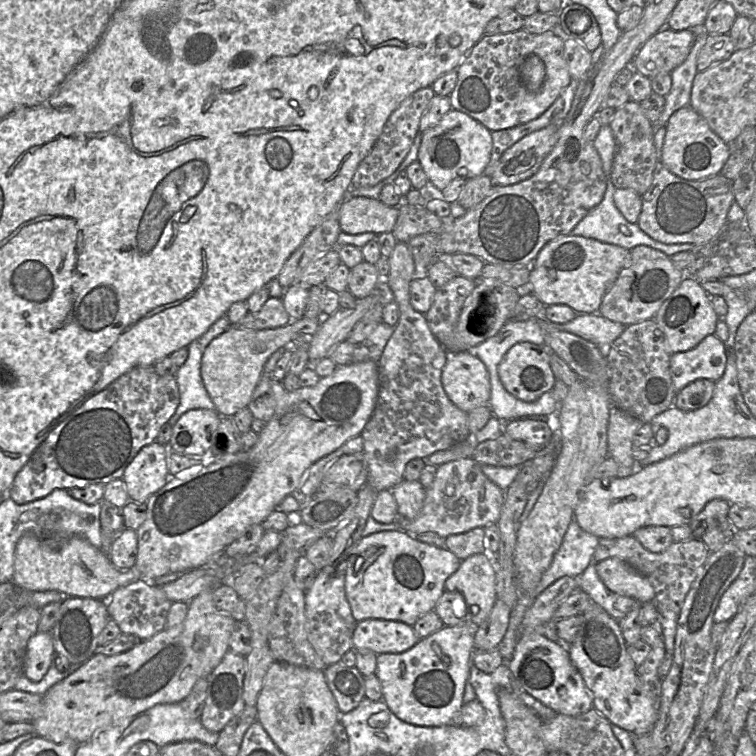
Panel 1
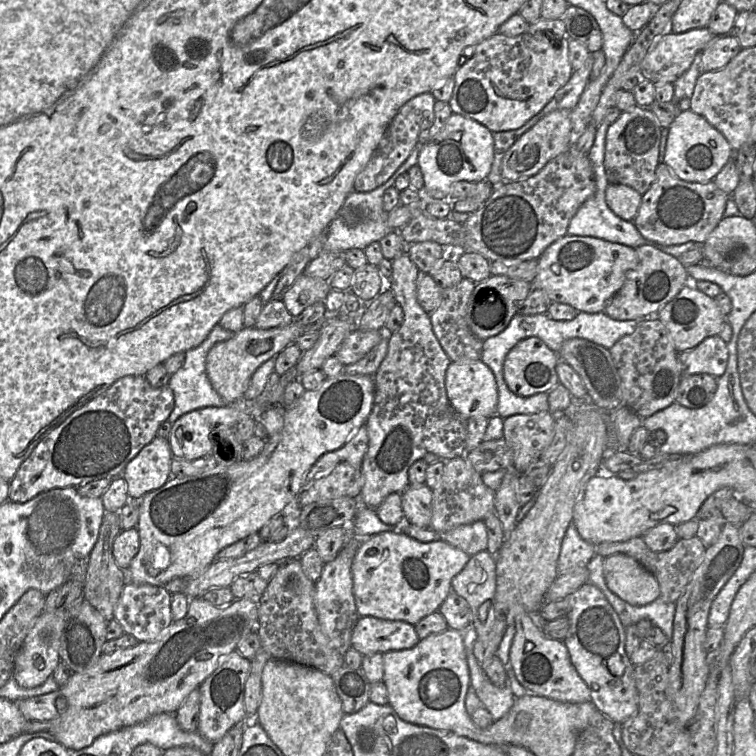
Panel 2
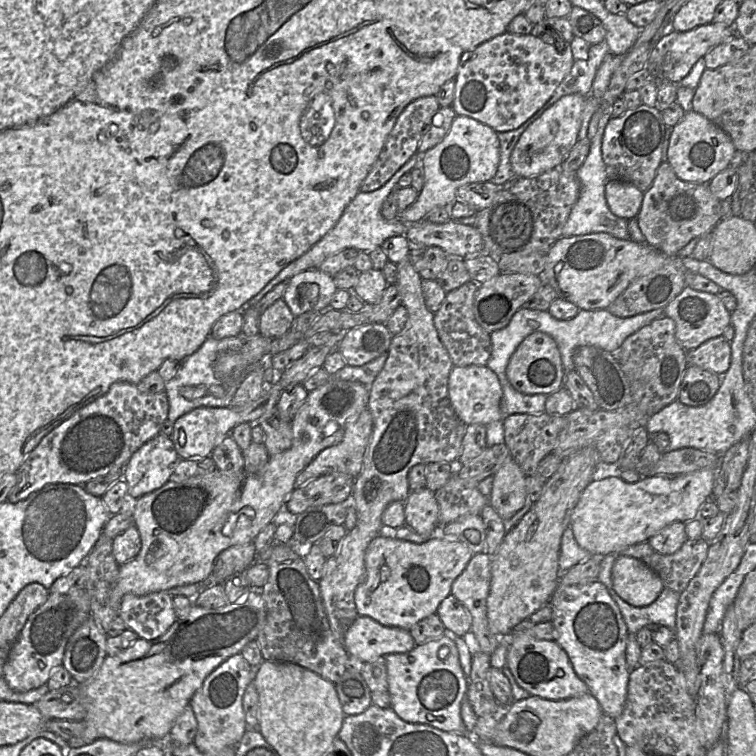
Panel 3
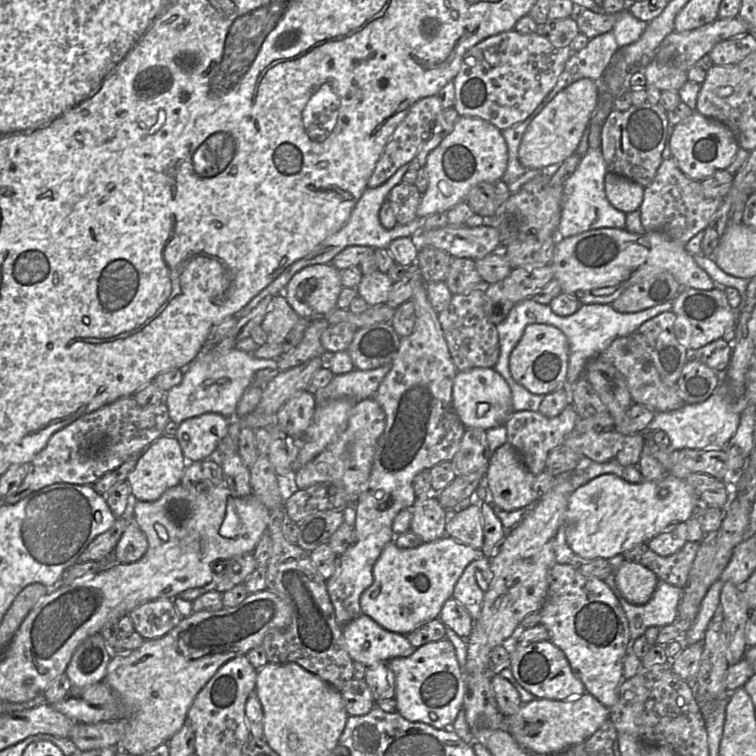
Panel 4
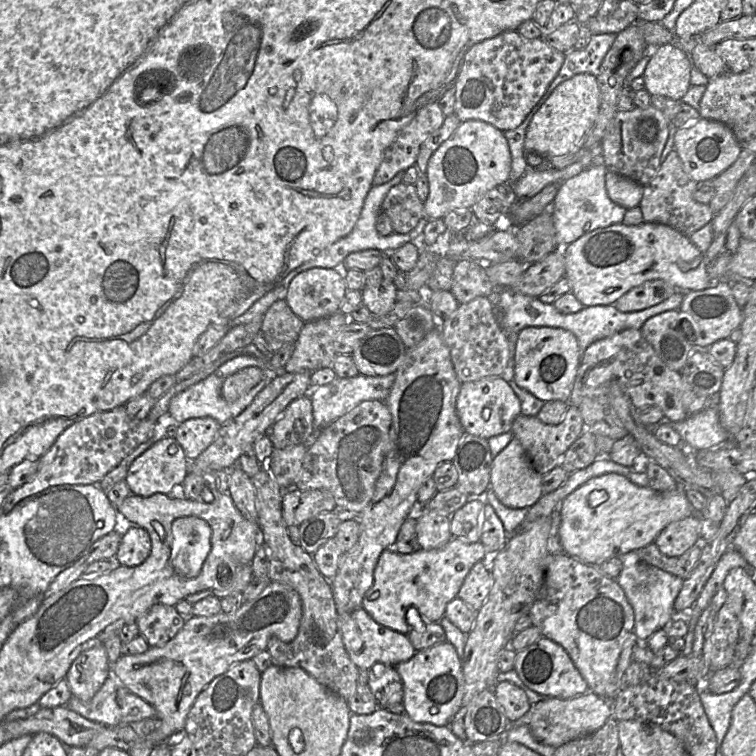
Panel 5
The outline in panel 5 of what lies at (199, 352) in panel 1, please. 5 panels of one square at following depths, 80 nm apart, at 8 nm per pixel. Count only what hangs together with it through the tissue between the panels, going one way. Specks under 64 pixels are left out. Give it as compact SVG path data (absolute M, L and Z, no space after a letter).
M240 355L227 360L206 379L196 383L195 385L189 387L172 398L168 408L169 419L172 422L181 424L182 422L191 418L211 417L215 419L221 426L225 425L227 422L241 414L253 402L255 397L268 384L268 381L272 375L266 374L266 377L263 377L256 386L254 386L251 390L249 390L246 394L234 402L225 401L221 395L221 389L224 380L228 376L244 368L259 367L263 369L264 365L268 365L268 361L260 361L259 359L249 355Z

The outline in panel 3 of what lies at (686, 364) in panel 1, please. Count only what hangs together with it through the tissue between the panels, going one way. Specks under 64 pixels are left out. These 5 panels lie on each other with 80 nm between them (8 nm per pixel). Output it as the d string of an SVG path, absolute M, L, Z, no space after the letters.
M722 336L705 341L696 349L687 351L687 366L698 366L723 376L731 363L730 344Z

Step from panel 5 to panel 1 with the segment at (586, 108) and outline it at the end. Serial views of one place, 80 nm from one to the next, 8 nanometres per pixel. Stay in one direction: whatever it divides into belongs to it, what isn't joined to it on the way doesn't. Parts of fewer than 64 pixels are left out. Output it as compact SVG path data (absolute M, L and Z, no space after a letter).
M550 124L509 147L492 174L495 186L516 184L533 176L554 148L561 125Z

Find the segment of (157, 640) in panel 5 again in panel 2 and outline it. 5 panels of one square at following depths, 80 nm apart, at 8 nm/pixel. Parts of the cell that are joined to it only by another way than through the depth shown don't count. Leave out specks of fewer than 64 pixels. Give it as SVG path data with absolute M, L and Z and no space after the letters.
M128 581L115 607L114 618L120 623L124 633L134 636L140 642L152 641L173 622L171 601L172 595L163 586Z

